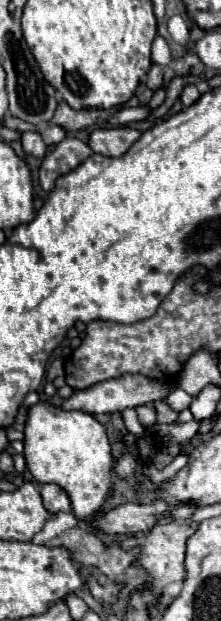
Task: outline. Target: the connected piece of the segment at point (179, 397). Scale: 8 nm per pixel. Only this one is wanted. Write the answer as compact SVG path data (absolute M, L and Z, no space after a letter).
M177 388L173 394L169 394L169 396L165 398L165 402L167 402L171 408L175 408L177 412L181 412L181 410L189 408L189 404L191 404L191 396L189 396L185 390Z

